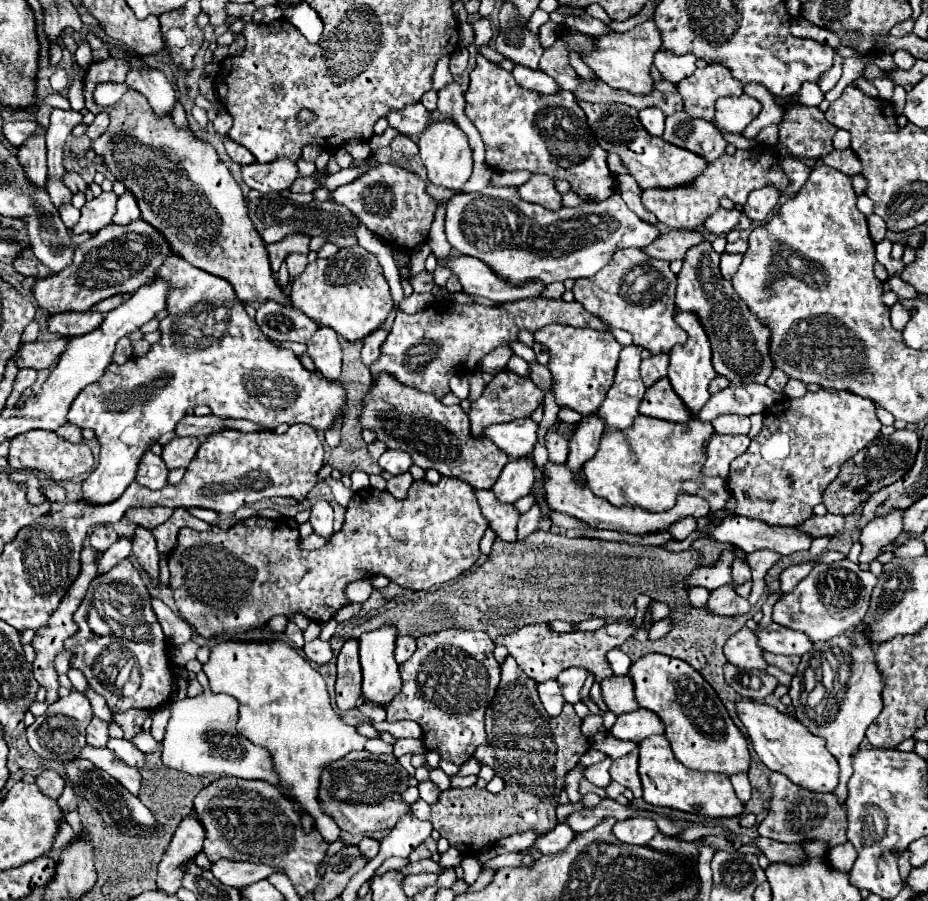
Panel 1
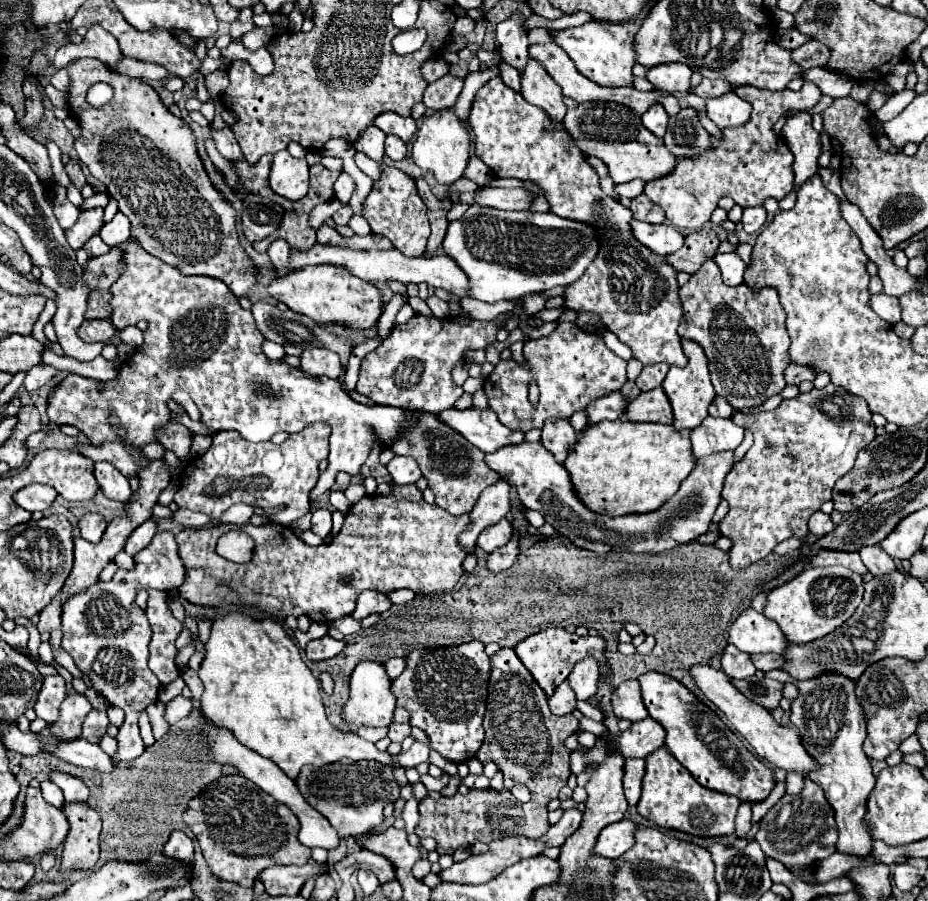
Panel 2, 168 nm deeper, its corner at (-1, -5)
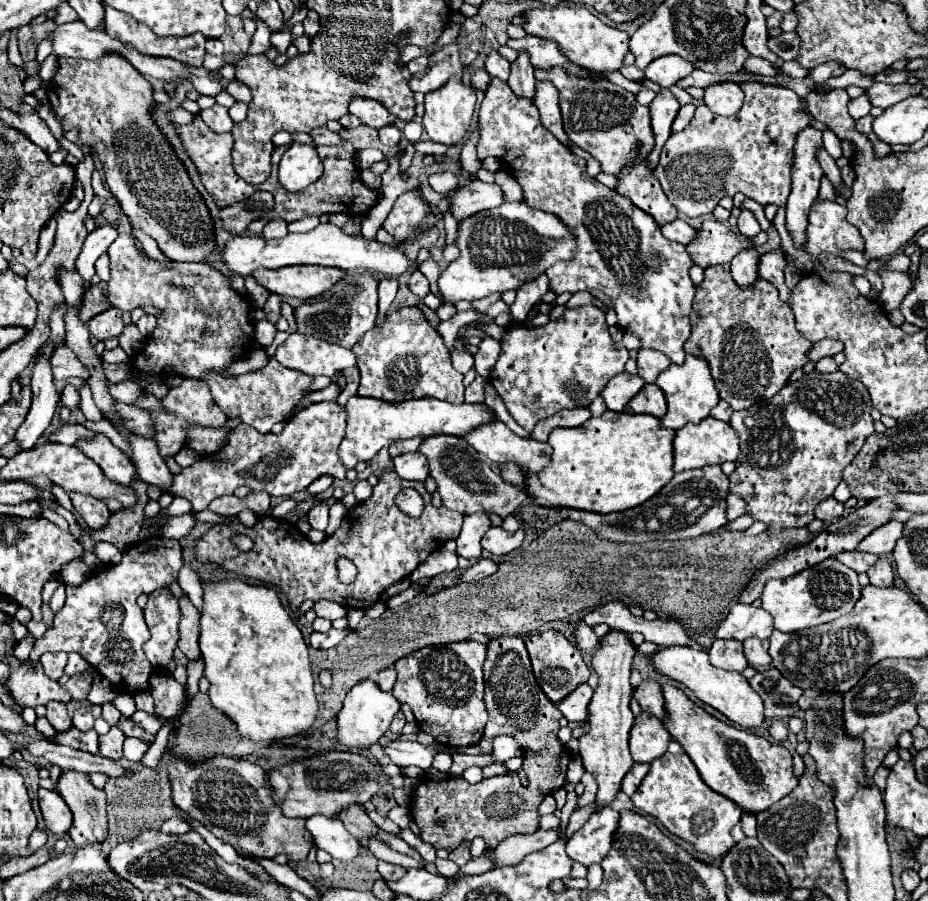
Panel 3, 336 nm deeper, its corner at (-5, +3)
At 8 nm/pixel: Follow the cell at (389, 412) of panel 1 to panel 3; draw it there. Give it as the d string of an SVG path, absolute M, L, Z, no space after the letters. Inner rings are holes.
M437 435L427 437L419 451L427 457L431 477L439 485L439 495L443 499L443 507L453 509L461 515L473 515L473 513L495 513L501 519L507 515L519 515L527 495L523 491L511 491L511 485L501 479L487 463L479 459L479 453L475 449L469 449L463 439L449 437L449 435Z

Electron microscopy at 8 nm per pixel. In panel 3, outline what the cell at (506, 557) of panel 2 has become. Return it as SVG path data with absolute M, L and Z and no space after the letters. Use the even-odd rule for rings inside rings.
M479 559L475 565L471 565L467 571L461 573L457 583L465 583L465 581L477 581L479 577L489 577L493 575L493 571L497 571L497 563L493 563L491 559Z

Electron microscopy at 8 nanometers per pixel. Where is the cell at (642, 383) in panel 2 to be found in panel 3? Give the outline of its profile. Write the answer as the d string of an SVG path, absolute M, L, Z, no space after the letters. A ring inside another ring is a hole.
M639 349L637 369L639 369L639 375L641 375L647 383L655 383L657 373L665 371L665 367L669 367L669 365L671 365L671 361L669 361L661 351Z

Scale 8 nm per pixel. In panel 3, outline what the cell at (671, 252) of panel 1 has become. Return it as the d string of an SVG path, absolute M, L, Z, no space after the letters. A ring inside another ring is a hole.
M707 219L687 249L693 263L705 269L709 265L731 263L739 251L755 249L755 245L739 233L727 229L723 223Z

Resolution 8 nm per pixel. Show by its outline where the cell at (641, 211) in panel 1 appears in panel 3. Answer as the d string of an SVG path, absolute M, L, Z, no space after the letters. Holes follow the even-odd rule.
M647 159L625 165L619 173L615 191L627 197L635 207L649 213L659 225L667 225L677 219L677 209L665 197Z

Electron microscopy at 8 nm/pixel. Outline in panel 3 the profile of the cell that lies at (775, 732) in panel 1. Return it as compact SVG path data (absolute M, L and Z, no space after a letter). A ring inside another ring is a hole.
M669 645L659 649L653 659L651 659L653 669L659 675L665 675L673 681L683 683L685 687L689 687L695 697L707 705L711 705L713 709L717 709L719 713L723 713L729 721L733 721L735 725L743 727L743 729L755 729L763 723L765 715L763 715L763 701L761 697L751 689L749 681L741 675L741 673L729 673L729 671L721 671L717 667L713 667L709 663L709 655L703 649L695 649L695 647L677 647L677 645Z

